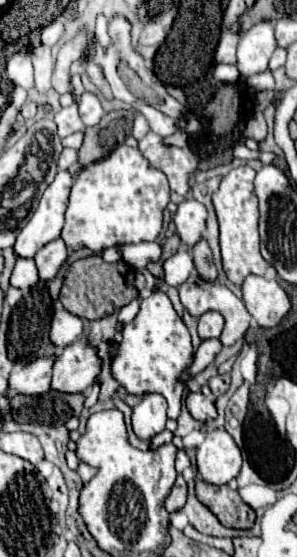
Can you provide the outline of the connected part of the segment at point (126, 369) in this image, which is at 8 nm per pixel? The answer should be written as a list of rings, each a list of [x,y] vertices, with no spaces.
[[[154,292],[152,296],[140,300],[140,310],[136,318],[124,326],[124,338],[112,344],[112,378],[124,386],[128,394],[162,394],[168,402],[168,418],[176,420],[180,416],[182,394],[186,382],[180,376],[194,362],[192,336],[184,320],[172,308],[170,298],[164,292]]]

